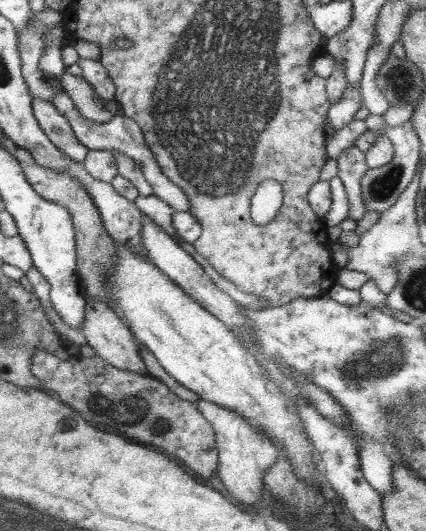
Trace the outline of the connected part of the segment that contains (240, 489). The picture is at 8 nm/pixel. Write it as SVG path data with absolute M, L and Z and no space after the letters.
M200 399L196 402L199 411L212 423L215 430L216 447L218 449L218 477L233 499L239 503L261 502L265 470L274 465L281 456L281 447L271 442L266 433L253 427L235 410L225 409L216 403Z

